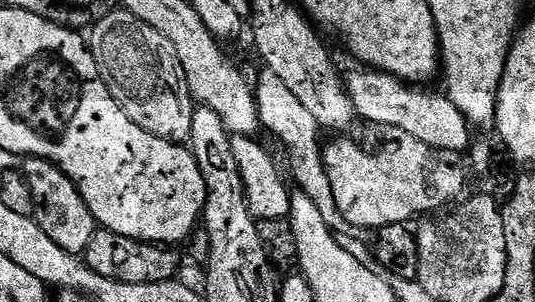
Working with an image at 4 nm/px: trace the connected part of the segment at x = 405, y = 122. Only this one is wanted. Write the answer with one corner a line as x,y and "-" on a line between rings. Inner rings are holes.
355,66
351,73
346,73
343,85
347,87
356,117
360,121
368,120
383,128
400,128
398,131
402,135
417,138
417,142
425,142
425,146
434,148
439,154
466,153
473,143
471,125
445,94
434,96
431,92
423,92
427,90
422,87
408,86
387,72
377,72
366,66

